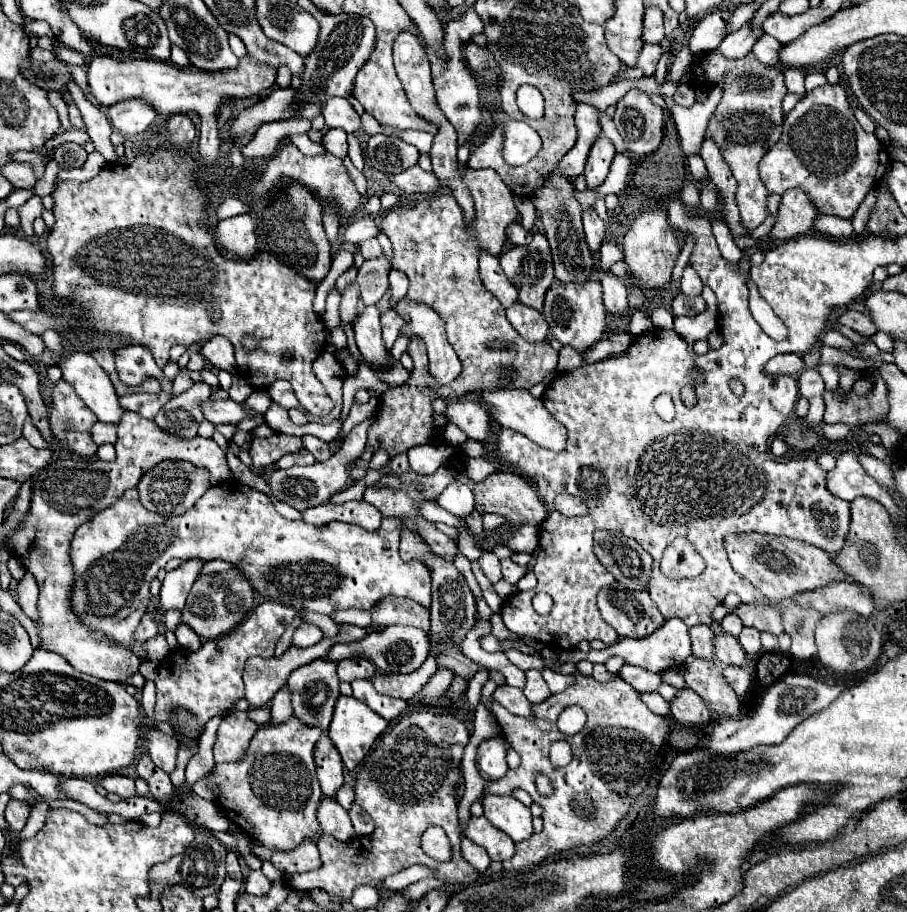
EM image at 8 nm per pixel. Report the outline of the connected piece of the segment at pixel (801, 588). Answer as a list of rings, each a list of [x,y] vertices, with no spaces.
[[[729,534],[725,540],[725,550],[733,564],[733,570],[745,576],[757,590],[767,598],[781,600],[793,596],[795,592],[809,592],[837,582],[853,582],[847,572],[843,572],[833,558],[815,546],[809,546],[801,540],[765,536],[765,534]]]

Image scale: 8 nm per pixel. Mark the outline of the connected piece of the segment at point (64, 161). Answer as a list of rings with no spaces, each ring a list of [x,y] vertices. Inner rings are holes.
[[[65,142],[61,146],[55,148],[55,160],[59,162],[61,168],[81,168],[87,160],[87,152],[83,150],[83,146],[73,144],[73,142]]]

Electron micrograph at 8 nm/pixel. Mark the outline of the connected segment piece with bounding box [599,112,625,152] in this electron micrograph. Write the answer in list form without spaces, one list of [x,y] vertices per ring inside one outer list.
[[[599,112],[599,116],[601,116],[601,126],[603,126],[603,134],[605,136],[609,136],[609,140],[615,144],[615,148],[619,150],[619,152],[625,152],[625,144],[621,142],[621,136],[617,134],[617,128],[615,128],[615,124],[613,124],[613,120],[607,116],[607,114],[603,114],[603,112]]]

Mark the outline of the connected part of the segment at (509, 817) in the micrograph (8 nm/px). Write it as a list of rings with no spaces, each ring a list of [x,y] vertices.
[[[487,796],[483,800],[485,818],[503,830],[513,842],[527,840],[533,834],[531,812],[513,796]]]

